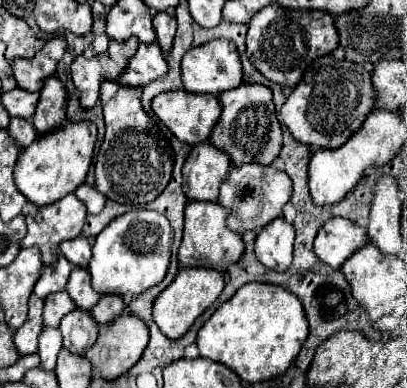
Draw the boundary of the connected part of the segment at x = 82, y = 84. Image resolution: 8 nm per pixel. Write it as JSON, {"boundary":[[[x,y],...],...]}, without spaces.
{"boundary":[[[111,39],[109,49],[101,55],[91,57],[89,61],[83,55],[77,55],[77,59],[71,63],[71,77],[75,87],[81,91],[81,107],[91,109],[97,103],[99,83],[103,79],[117,81],[127,65],[127,59],[135,55],[137,47],[137,39],[127,39],[125,43],[117,43],[117,39]]]}

